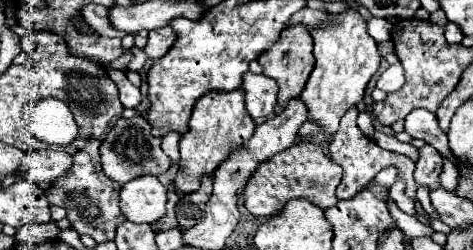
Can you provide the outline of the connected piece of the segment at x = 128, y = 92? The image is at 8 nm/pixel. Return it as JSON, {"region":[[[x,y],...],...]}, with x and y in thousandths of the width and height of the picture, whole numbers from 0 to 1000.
{"region":[[[228,272],[224,288],[228,288],[233,320],[245,336],[249,368],[254,368],[254,408],[258,408],[258,424],[262,424],[262,432],[288,432],[288,424],[296,416],[296,392],[300,392],[296,352],[279,344],[258,280],[233,280],[233,272]]]}

